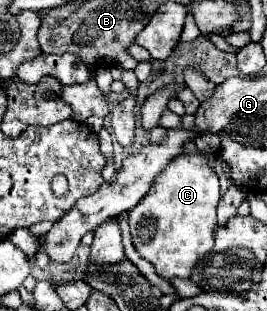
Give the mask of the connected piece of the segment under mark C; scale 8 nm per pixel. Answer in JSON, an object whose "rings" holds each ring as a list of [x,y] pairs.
{"rings":[[[185,153],[175,157],[157,177],[151,189],[147,191],[145,199],[129,211],[129,227],[133,245],[139,251],[139,255],[147,261],[151,261],[161,277],[167,281],[173,277],[189,277],[195,263],[205,257],[213,247],[213,229],[217,225],[215,209],[219,203],[219,177],[211,171],[207,157],[203,153]]]}

